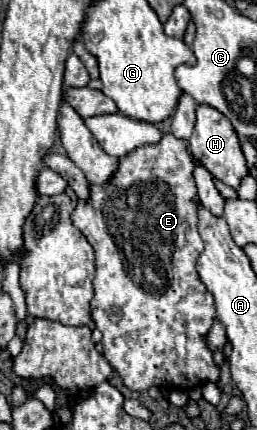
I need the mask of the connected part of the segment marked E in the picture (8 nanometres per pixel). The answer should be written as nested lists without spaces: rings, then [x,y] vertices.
[[[166,133],[156,145],[144,145],[118,161],[114,175],[102,185],[90,185],[90,199],[78,201],[72,223],[88,239],[96,253],[92,319],[102,331],[104,357],[134,391],[152,385],[190,391],[208,381],[220,379],[220,367],[208,349],[208,331],[216,321],[214,299],[196,273],[196,259],[204,245],[198,235],[198,199],[192,183],[192,157],[188,143]]]

